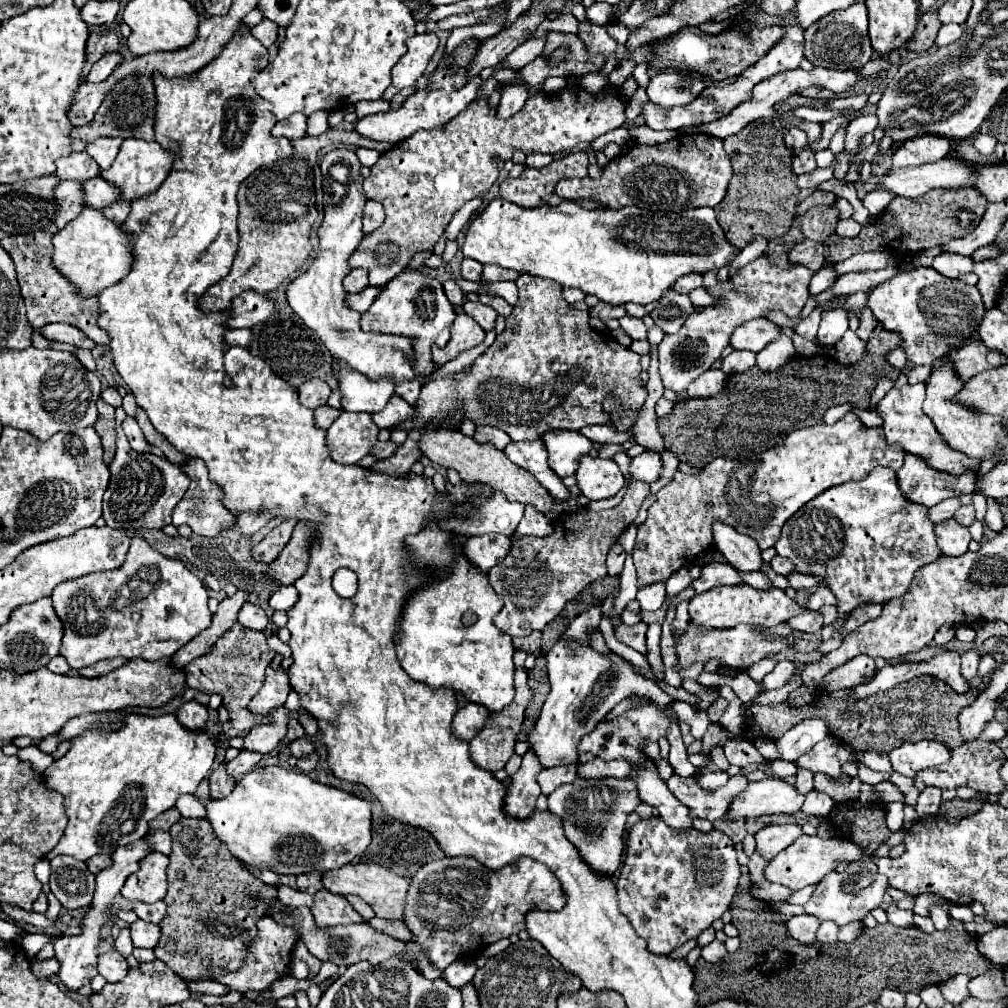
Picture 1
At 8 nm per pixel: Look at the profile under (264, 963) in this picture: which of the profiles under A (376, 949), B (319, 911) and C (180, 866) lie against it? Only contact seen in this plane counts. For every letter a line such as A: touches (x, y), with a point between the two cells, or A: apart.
A: touches (284, 924)
B: apart
C: touches (245, 956)

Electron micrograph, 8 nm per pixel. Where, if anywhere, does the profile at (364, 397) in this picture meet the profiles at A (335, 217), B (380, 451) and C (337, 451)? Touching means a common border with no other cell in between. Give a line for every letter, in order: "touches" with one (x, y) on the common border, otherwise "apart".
A: touches (361, 372)
B: apart
C: touches (356, 411)

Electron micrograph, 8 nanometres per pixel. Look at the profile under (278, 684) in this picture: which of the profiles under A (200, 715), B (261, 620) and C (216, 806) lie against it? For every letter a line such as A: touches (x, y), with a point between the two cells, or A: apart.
A: apart
B: apart
C: apart

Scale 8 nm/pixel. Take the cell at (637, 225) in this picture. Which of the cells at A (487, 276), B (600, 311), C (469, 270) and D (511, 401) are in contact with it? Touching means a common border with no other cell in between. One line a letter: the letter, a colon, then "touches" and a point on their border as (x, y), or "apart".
A: touches (503, 267)
B: touches (611, 304)
C: touches (473, 259)
D: touches (543, 277)

